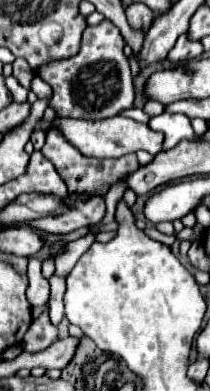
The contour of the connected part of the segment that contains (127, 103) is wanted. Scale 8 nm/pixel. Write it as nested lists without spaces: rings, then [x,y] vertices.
[[[107,20],[99,26],[87,26],[81,38],[81,48],[75,56],[65,60],[53,60],[47,66],[39,66],[39,76],[53,88],[49,106],[55,110],[55,118],[91,118],[103,120],[119,116],[123,110],[133,108],[135,88],[129,70],[129,60],[123,54],[123,38],[119,30]]]

